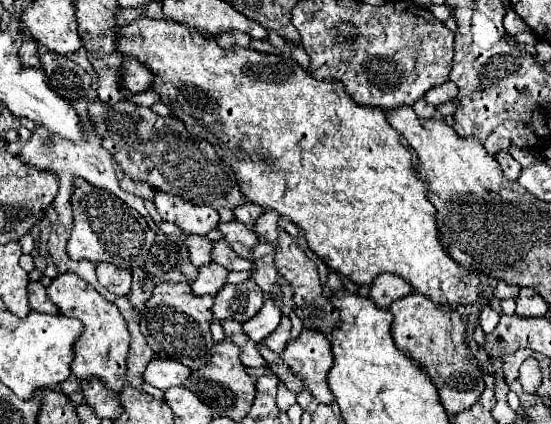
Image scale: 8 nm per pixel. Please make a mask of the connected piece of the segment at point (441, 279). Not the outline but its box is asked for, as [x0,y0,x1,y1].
[117,18,481,306]

